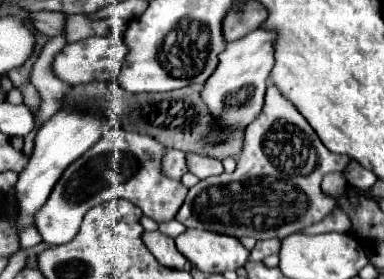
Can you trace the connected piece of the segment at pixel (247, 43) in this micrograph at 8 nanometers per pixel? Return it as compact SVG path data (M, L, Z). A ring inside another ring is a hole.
M253 31L249 33L249 37L229 43L225 51L219 55L219 65L213 77L209 77L209 81L205 83L203 101L209 105L209 111L213 113L213 117L219 117L221 127L247 127L249 121L253 121L253 117L257 117L257 113L261 111L267 79L275 65L275 37L277 37L275 31Z

